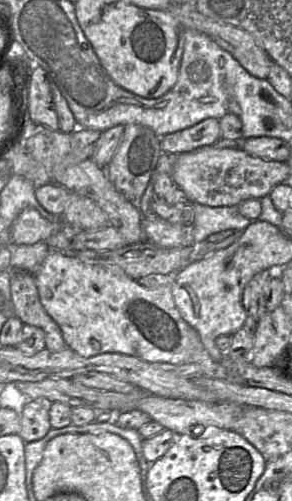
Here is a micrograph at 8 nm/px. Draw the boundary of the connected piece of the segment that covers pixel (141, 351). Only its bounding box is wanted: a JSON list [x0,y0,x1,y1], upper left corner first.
[33,250,205,365]

